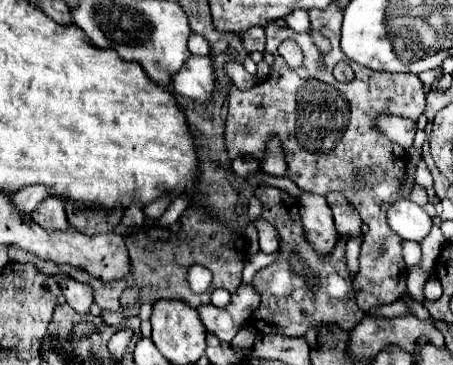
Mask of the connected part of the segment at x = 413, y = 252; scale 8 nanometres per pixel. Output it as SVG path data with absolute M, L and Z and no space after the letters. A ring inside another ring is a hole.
M404 243L404 263L406 263L406 267L416 267L416 265L420 265L420 261L422 261L422 253L420 253L420 245L416 245L416 243Z

